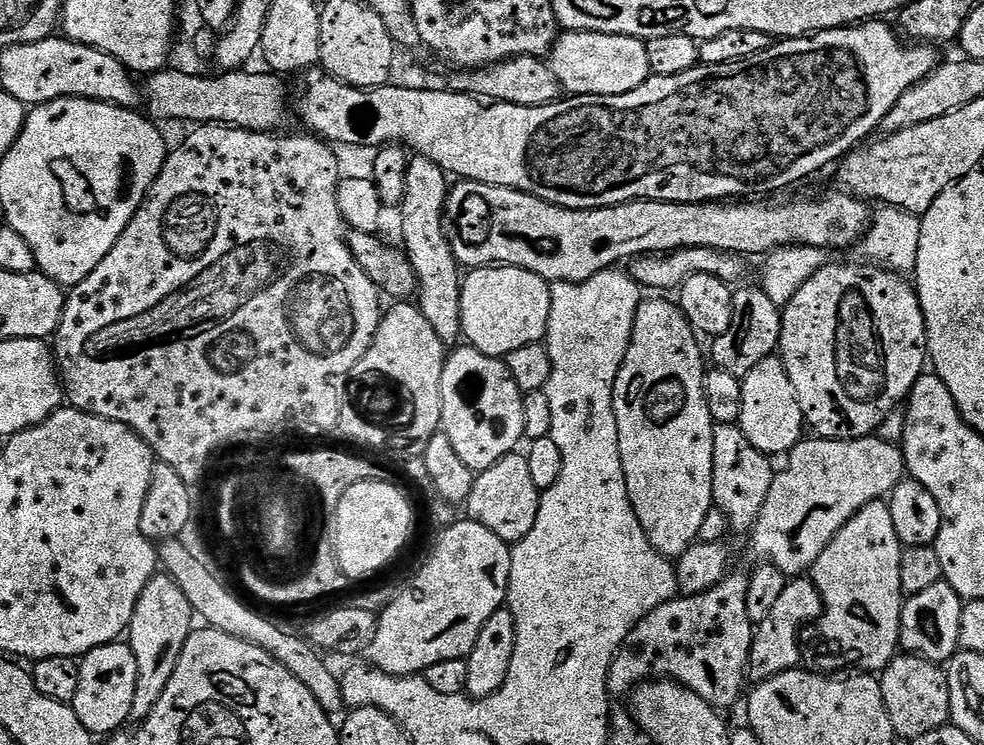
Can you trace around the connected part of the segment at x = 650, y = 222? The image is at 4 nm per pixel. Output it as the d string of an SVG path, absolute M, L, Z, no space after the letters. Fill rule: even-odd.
M473 180L457 183L448 193L444 207L444 229L456 255L457 265L465 269L507 266L530 270L538 278L562 284L581 284L594 274L615 269L625 260L649 254L671 254L682 248L713 248L716 252L737 257L760 256L778 248L848 248L868 230L869 205L850 192L835 190L813 200L788 200L785 204L752 204L756 202L709 202L706 204L671 204L661 200L631 200L613 208L563 208L519 192Z

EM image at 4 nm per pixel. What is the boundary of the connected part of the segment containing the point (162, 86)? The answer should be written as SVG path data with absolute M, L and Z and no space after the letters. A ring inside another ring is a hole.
M165 70L162 72L151 73L147 77L148 85L143 85L142 92L146 97L146 109L147 115L151 117L153 121L161 122L160 120L196 120L197 125L201 124L223 124L225 126L231 126L233 128L245 128L247 132L272 132L284 120L284 88L279 84L275 75L264 72L248 72L249 70L224 70L219 74L221 76L187 76L184 72L171 72L171 70Z

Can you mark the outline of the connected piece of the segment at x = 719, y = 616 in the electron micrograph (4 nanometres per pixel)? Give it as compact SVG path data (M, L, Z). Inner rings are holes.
M732 570L710 590L693 596L680 596L646 614L646 618L642 618L642 622L638 622L634 630L626 634L616 661L608 668L609 697L627 697L646 680L674 680L694 690L698 698L717 710L730 707L739 698L744 688L744 672L746 676L750 668L748 655L752 652L754 625L746 614L747 589L748 576Z

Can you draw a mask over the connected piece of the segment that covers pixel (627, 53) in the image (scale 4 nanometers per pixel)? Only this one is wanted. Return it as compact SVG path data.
M564 30L557 35L556 43L552 45L552 51L546 63L552 69L561 89L568 96L617 96L626 94L630 90L638 90L638 86L642 86L642 82L646 82L652 75L650 58L646 58L647 49L648 45L645 41L635 40L632 36Z

